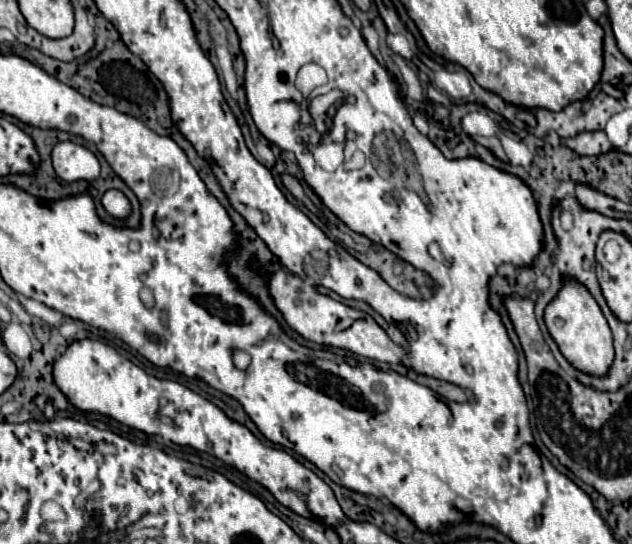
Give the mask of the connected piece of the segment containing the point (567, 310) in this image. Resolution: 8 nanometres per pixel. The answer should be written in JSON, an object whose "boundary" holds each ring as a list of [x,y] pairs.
{"boundary":[[[563,278],[563,284],[557,292],[557,296],[547,304],[545,308],[545,324],[553,340],[557,342],[561,354],[581,372],[587,374],[605,374],[607,368],[613,362],[613,340],[611,340],[611,330],[607,328],[607,320],[583,284],[577,280],[567,280]]]}

